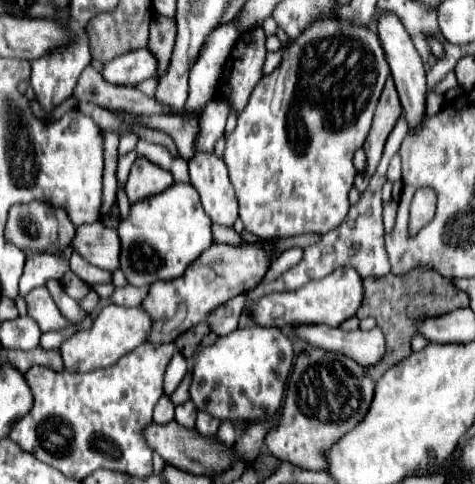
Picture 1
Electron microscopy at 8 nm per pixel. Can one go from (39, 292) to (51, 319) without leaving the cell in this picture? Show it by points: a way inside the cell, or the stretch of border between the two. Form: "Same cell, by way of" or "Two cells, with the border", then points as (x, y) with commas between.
Same cell, by way of (39, 305)

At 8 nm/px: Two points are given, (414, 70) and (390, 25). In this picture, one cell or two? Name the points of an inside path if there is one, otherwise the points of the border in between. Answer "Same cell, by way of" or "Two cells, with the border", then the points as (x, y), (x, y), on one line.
Same cell, by way of (397, 50)

